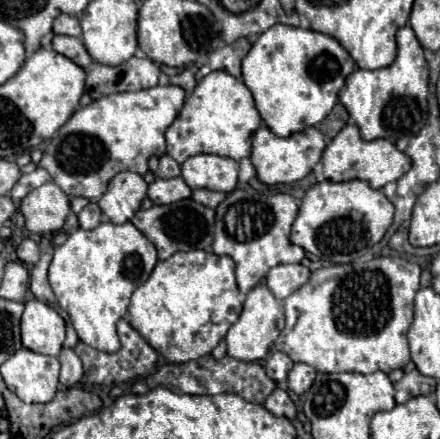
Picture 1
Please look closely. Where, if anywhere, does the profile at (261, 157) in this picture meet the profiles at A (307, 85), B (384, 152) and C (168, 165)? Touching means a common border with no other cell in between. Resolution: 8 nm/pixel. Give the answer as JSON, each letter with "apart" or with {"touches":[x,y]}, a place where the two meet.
{"A":{"touches":[288,135]},"B":{"touches":[323,151]},"C":"apart"}

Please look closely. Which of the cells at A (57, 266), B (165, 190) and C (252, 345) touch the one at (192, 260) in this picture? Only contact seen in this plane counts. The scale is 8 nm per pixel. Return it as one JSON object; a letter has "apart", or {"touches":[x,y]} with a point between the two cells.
{"A":{"touches":[135,288]},"B":"apart","C":{"touches":[237,318]}}

